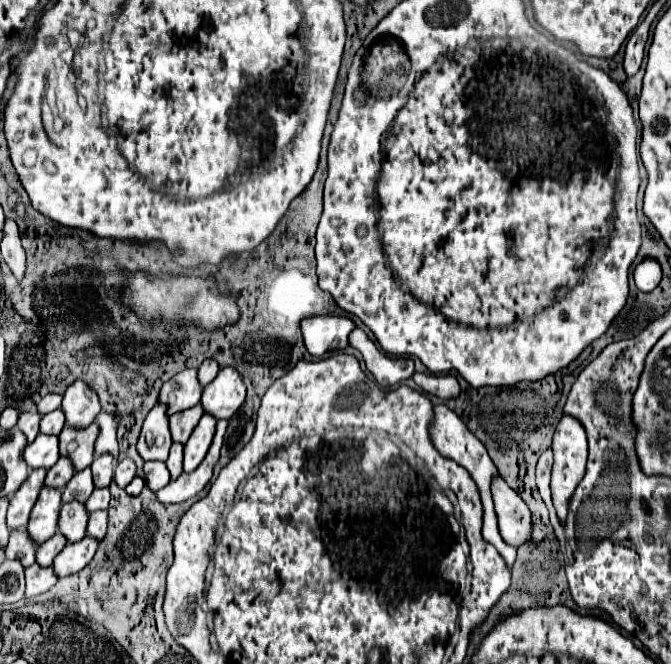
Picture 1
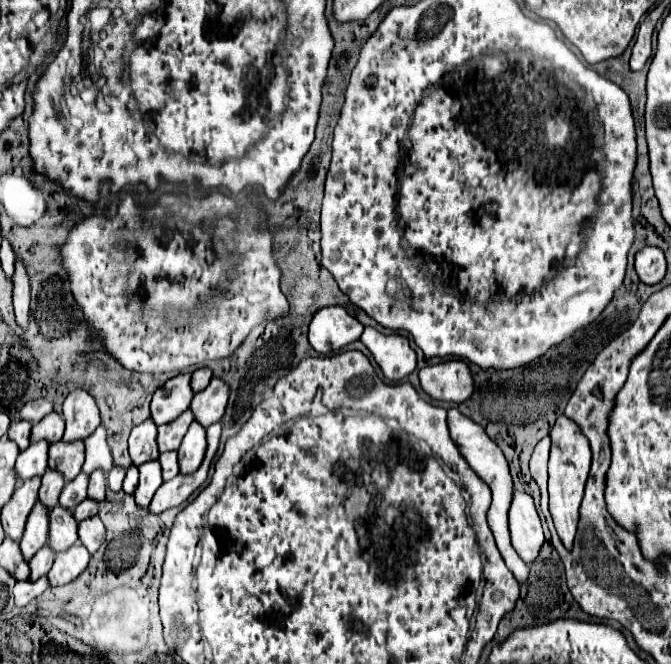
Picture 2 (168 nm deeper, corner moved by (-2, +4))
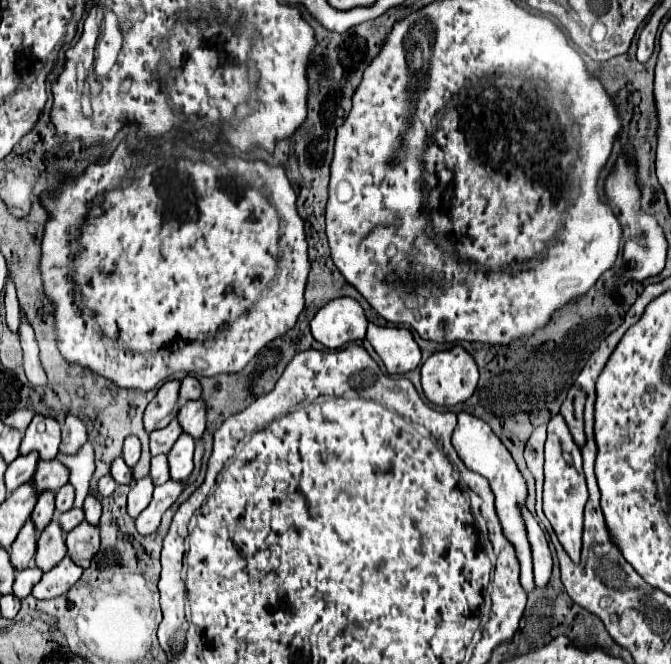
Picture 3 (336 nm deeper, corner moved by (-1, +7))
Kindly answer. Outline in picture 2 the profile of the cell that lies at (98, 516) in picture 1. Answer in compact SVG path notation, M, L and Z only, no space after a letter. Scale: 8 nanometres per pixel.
M98 515L78 523L78 539L90 551L90 555L98 551L98 547L104 543L104 523Z

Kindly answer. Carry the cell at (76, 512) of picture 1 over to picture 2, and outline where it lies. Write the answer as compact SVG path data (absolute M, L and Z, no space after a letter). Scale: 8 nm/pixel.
M56 505L52 509L52 513L48 515L50 519L50 531L48 531L48 547L54 553L66 551L70 549L78 537L76 537L76 525L78 521L74 521L72 513L60 505Z

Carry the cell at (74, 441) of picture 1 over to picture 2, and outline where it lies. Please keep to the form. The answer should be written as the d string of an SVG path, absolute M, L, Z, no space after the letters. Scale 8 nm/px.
M72 441L72 443L52 443L48 449L48 467L62 473L66 481L72 481L84 463L84 443Z

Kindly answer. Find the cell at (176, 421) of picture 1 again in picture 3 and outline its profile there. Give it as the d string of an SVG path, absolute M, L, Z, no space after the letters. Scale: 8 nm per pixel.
M173 420L169 426L151 432L151 454L169 454L169 450L173 448L173 442L183 434L183 430L179 428L179 422Z

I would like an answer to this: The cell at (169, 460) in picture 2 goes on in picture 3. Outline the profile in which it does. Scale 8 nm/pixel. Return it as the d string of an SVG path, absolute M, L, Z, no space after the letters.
M159 454L151 460L151 478L153 478L153 484L159 486L159 484L165 484L169 480L169 464L167 464L167 456L165 454Z

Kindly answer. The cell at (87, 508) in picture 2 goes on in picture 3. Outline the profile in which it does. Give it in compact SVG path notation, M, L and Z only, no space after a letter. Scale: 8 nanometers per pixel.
M71 508L59 516L59 524L65 532L71 532L75 526L79 526L85 520L85 514L81 508Z

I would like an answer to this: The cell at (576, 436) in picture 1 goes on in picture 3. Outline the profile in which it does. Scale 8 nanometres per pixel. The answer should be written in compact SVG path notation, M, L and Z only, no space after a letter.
M561 414L551 418L547 424L545 442L545 490L543 490L543 512L551 522L559 542L573 562L579 562L581 554L581 532L583 532L583 508L587 502L587 486L581 462L581 450L575 444Z

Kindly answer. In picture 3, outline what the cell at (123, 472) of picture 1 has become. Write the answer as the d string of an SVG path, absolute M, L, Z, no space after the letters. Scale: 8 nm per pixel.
M107 474L107 476L103 476L103 478L99 480L97 488L99 488L99 494L101 494L101 496L111 496L111 494L115 492L115 488L117 488L117 482L111 478L111 474Z

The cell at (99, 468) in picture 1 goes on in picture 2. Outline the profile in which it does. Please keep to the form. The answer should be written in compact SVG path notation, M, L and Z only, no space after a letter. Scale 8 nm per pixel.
M94 471L90 475L90 483L88 483L88 499L102 503L104 493L106 493L106 477L102 471Z

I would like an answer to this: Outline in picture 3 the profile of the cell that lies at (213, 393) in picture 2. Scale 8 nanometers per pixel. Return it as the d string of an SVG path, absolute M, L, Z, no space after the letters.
M203 400L185 402L179 410L177 420L187 434L191 434L195 440L199 440L205 432L205 424L207 424L207 404Z

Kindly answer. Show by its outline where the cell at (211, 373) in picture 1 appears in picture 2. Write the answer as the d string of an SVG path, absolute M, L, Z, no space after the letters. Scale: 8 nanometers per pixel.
M196 369L196 371L192 373L192 381L190 381L192 391L194 391L194 393L198 393L198 391L206 389L206 387L208 387L208 383L210 383L210 379L212 379L210 369Z

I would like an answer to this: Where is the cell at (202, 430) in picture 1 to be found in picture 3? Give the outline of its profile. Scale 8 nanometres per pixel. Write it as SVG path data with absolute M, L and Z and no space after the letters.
M181 434L169 454L169 470L173 480L187 478L187 474L191 474L193 452L195 452L195 440L189 434Z

